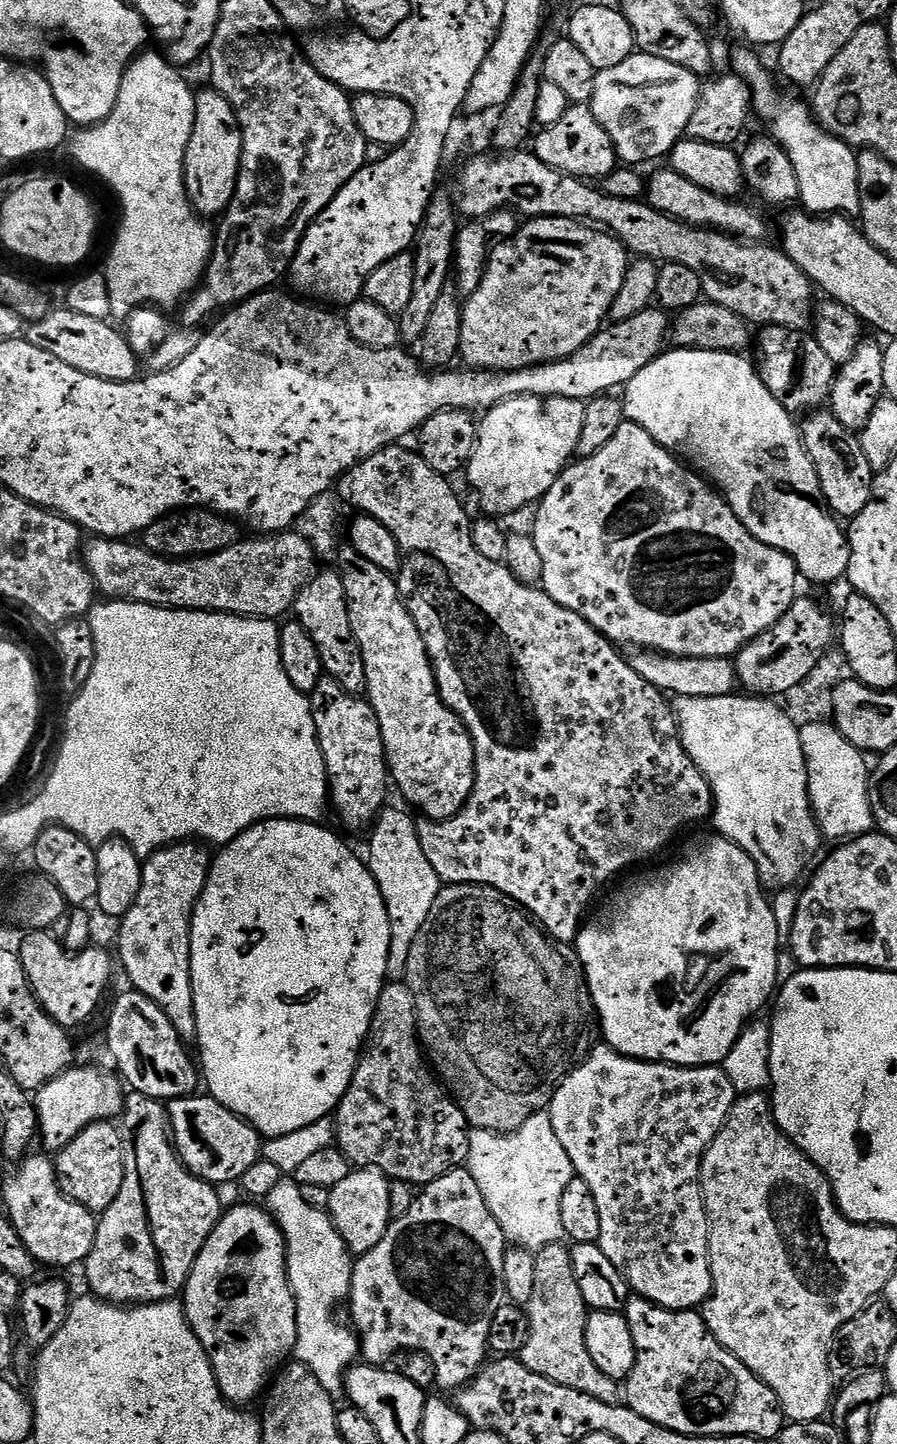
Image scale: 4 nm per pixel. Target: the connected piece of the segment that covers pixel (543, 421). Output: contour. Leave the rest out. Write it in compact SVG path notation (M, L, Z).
M519 396L504 400L483 413L476 434L476 449L468 459L466 475L468 484L480 499L485 517L501 518L507 512L535 505L554 486L554 482L576 455L579 434L582 432L585 401L561 396Z

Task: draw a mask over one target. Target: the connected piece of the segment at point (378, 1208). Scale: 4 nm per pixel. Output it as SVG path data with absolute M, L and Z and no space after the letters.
M356 1168L349 1171L342 1182L338 1182L327 1193L326 1211L332 1218L332 1225L338 1230L344 1245L353 1257L365 1256L386 1234L394 1219L392 1212L393 1181L377 1168Z

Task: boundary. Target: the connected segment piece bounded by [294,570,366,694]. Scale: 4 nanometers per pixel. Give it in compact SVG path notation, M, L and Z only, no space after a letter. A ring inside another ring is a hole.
M317 571L296 595L295 612L295 619L304 627L306 634L314 638L314 646L318 646L318 658L322 658L325 673L338 681L346 691L363 693L366 688L366 666L362 662L358 638L354 638L354 626L350 626L346 590L339 571Z

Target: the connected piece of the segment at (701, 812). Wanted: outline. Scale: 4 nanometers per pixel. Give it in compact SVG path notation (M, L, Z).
M399 443L390 444L387 448L378 450L378 454L358 461L346 475L340 477L338 493L347 507L349 504L350 507L357 508L357 513L373 516L378 522L382 522L382 526L386 526L386 530L390 530L390 534L394 534L394 542L398 542L400 551L400 594L422 634L422 642L432 660L442 702L460 717L460 721L467 726L472 736L476 770L463 808L448 820L433 822L427 818L421 819L416 824L416 841L422 846L422 854L426 854L430 866L434 866L438 878L445 885L484 884L498 890L509 896L515 904L519 904L557 944L571 945L581 930L582 921L585 919L584 911L587 910L588 903L599 894L600 887L610 883L619 872L658 855L683 828L688 828L707 816L709 819L714 812L712 791L707 778L701 774L698 766L694 766L682 746L680 728L676 725L676 713L673 705L664 701L667 700L665 693L646 682L642 674L633 670L631 663L620 657L621 649L601 632L594 630L590 622L574 614L574 610L558 606L558 602L554 602L544 593L543 587L517 580L503 563L484 557L472 537L473 517L468 517L459 494L452 489L453 481L431 468L420 457L419 451L412 449L411 452L408 448L400 447L404 446Z

